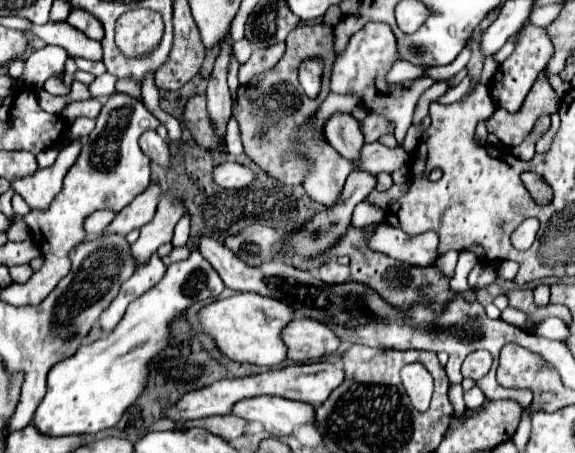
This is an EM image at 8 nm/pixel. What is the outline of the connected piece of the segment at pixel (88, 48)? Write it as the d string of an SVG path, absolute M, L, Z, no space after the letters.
M46 23L42 27L32 25L32 33L38 35L44 43L64 47L70 55L78 55L78 57L86 57L94 61L102 59L100 41L86 37L82 31L74 29L68 23Z

